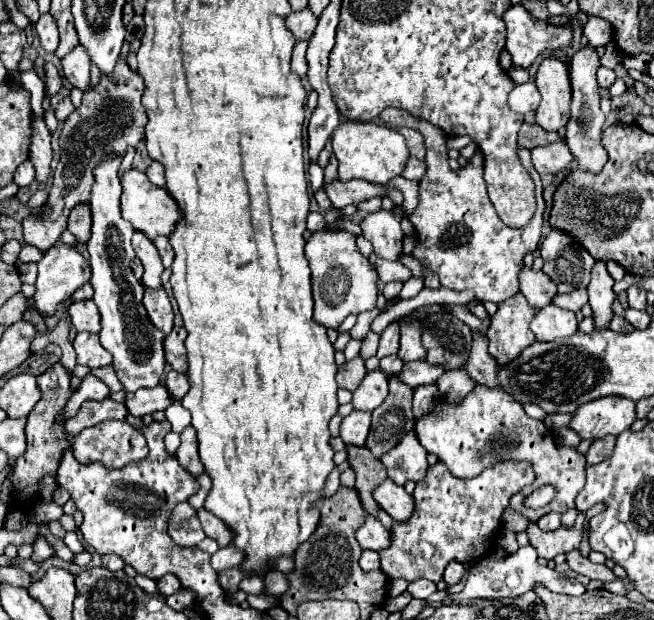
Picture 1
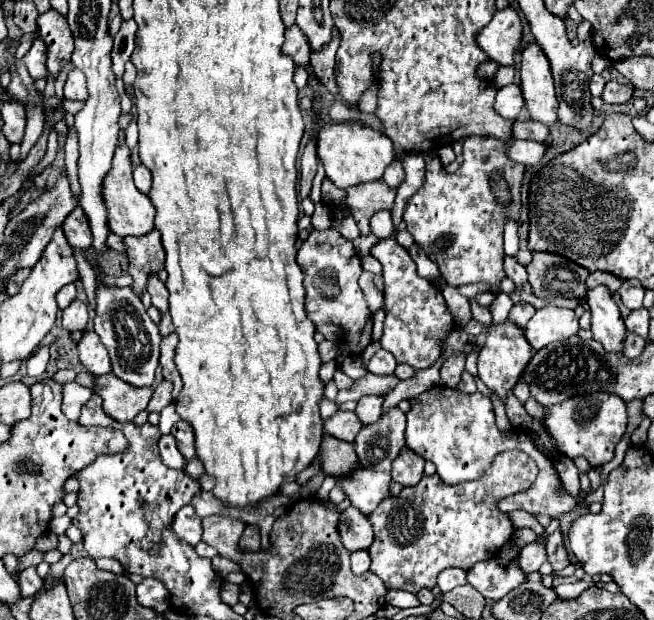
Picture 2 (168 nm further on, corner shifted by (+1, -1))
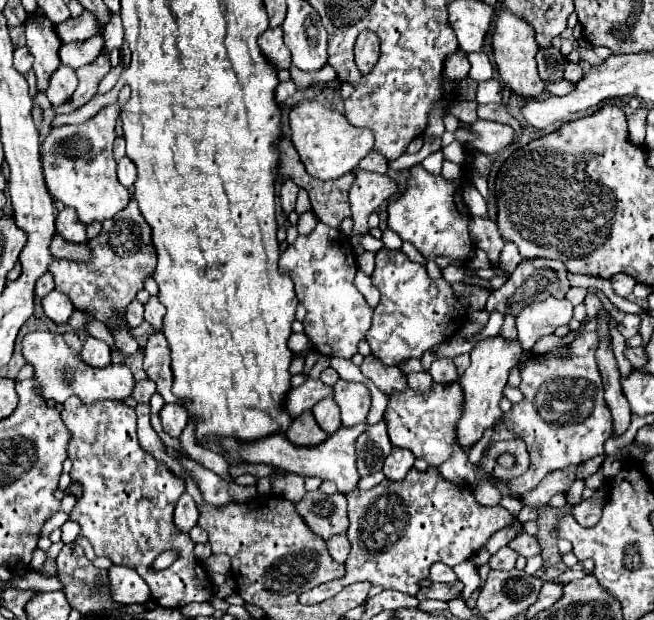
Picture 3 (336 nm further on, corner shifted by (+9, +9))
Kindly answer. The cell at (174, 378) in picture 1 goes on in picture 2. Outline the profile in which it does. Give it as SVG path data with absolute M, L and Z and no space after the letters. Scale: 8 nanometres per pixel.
M163 380L163 382L153 390L153 396L151 396L151 400L149 400L147 412L161 412L167 404L171 404L171 402L173 402L173 400L171 400L171 390L173 390L173 386L171 386L167 380Z

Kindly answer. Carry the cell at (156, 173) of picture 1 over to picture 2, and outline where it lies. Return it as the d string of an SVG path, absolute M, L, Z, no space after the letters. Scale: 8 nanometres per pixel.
M143 164L133 170L133 180L135 180L135 186L137 186L139 192L149 194L149 190L151 190L151 172L147 168L143 168Z

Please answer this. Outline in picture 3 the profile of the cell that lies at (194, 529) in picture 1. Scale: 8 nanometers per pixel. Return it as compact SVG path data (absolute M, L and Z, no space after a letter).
M185 492L177 506L175 506L175 526L181 530L181 532L189 532L195 524L197 524L197 518L199 518L199 512L197 512L197 504L195 500Z

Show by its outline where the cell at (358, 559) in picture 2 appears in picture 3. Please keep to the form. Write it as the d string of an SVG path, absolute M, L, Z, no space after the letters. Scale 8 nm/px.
M341 534L341 536L329 538L327 540L327 548L329 548L329 554L333 556L333 560L345 562L349 552L351 552L351 542L349 542L349 538L345 534Z

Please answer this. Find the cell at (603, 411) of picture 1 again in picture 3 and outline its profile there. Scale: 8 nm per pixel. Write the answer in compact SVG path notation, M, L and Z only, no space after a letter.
M591 320L585 330L573 340L571 346L571 358L557 358L557 356L547 356L547 358L539 358L533 356L521 370L521 392L525 394L525 400L519 404L513 404L513 408L505 414L503 424L495 426L495 436L491 442L495 440L505 440L505 436L519 436L525 440L527 450L531 454L531 466L527 470L527 474L523 474L523 478L515 478L515 482L509 482L507 486L515 492L515 494L525 494L529 490L533 490L543 478L545 474L559 470L559 468L567 468L569 464L583 464L593 456L603 454L603 444L611 438L613 434L613 418L611 418L611 410L607 408L607 402L603 398L603 384L601 384L601 374L595 362L595 346L597 346L597 330L595 330L595 320Z

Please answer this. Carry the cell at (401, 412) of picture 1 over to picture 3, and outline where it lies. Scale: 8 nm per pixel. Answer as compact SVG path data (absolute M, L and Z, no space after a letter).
M381 420L375 426L369 426L355 442L357 448L357 466L361 476L369 476L383 468L383 460L391 452L391 442L387 434L387 422Z

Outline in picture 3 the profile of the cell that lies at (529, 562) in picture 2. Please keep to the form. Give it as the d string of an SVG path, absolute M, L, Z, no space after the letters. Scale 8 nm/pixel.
M503 546L497 554L493 554L493 556L491 556L489 564L491 564L491 568L493 568L493 570L513 570L513 568L515 568L517 558L519 558L519 554L517 554L513 548Z

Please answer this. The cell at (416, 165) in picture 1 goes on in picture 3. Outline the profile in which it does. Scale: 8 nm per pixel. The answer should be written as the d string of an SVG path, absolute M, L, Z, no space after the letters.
M371 152L371 154L367 154L367 158L363 158L359 168L377 172L377 174L387 174L387 158L383 158L379 152Z

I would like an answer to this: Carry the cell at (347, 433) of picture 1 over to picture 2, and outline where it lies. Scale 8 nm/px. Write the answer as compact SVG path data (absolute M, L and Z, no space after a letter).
M337 410L329 420L325 420L325 432L343 440L343 442L353 442L357 432L361 430L361 420L353 412L343 412Z

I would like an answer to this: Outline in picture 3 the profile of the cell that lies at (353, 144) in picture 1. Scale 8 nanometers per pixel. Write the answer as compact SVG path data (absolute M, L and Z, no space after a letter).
M299 102L291 114L291 140L307 168L307 172L321 180L337 180L343 174L353 172L359 162L373 150L373 134L367 128L357 128L335 110L321 106L319 102Z

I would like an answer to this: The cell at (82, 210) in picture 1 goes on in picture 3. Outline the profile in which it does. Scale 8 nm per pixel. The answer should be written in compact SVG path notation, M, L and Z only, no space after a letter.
M63 208L59 214L57 214L57 234L61 234L65 240L69 242L75 242L75 244L81 244L81 242L87 242L87 236L85 236L85 224L79 222L77 218L77 212L73 208Z

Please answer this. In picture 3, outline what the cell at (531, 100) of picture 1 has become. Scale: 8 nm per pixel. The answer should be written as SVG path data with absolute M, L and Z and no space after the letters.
M491 78L491 80L479 84L479 88L477 88L477 102L479 104L489 104L489 102L501 104L501 100L503 100L503 86L501 86L501 82Z

